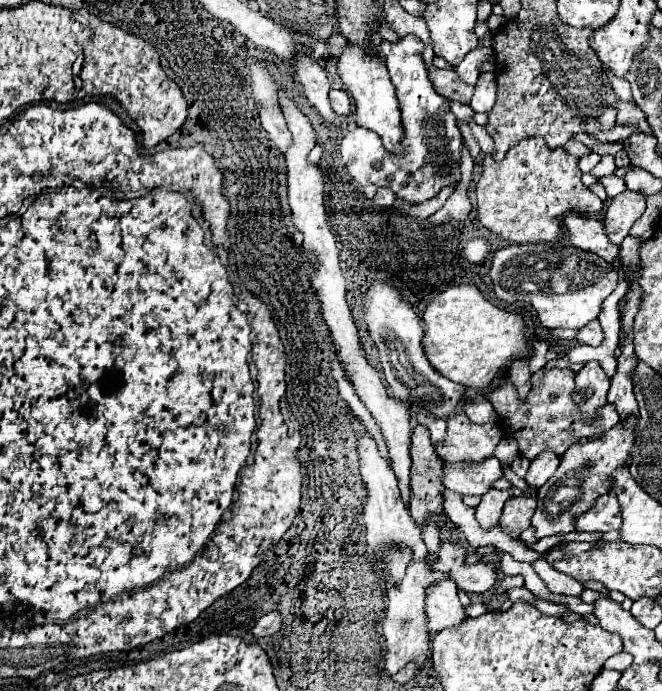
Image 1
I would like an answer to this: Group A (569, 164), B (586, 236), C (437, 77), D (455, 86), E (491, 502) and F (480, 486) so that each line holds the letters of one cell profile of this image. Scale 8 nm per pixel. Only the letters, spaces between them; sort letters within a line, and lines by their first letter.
A
B
C D
E
F

